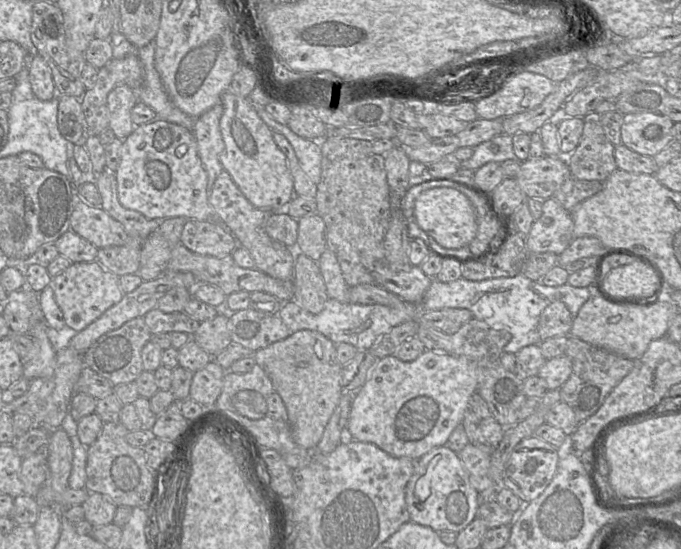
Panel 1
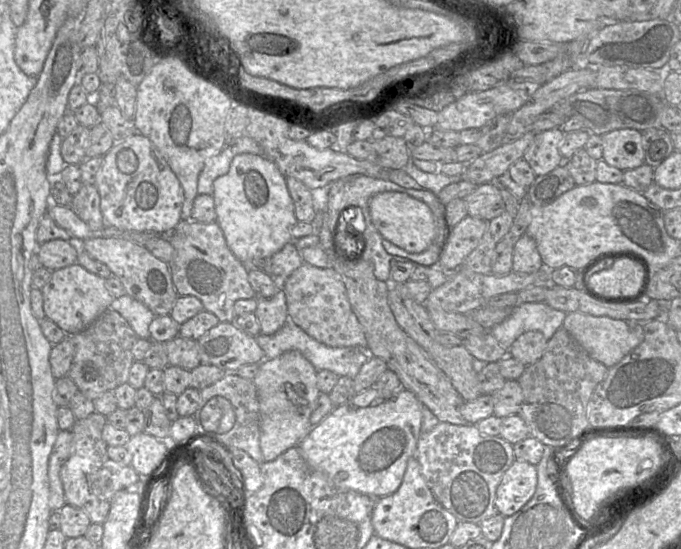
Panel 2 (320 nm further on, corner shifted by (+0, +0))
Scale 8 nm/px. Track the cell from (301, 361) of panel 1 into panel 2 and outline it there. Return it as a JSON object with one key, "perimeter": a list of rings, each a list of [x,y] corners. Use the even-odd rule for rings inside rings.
{"perimeter":[[[296,350],[287,351],[271,360],[263,360],[259,364],[253,382],[260,407],[260,447],[266,462],[273,461],[291,447],[298,446],[314,427],[310,423],[310,416],[321,394],[317,385],[317,373],[315,367]]]}

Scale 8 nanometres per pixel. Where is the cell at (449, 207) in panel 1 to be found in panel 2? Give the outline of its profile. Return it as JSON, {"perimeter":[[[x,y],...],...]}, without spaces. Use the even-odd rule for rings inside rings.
{"perimeter":[[[385,191],[375,194],[369,201],[369,212],[373,225],[383,239],[410,253],[425,251],[437,236],[436,221],[431,208],[406,193]]]}

